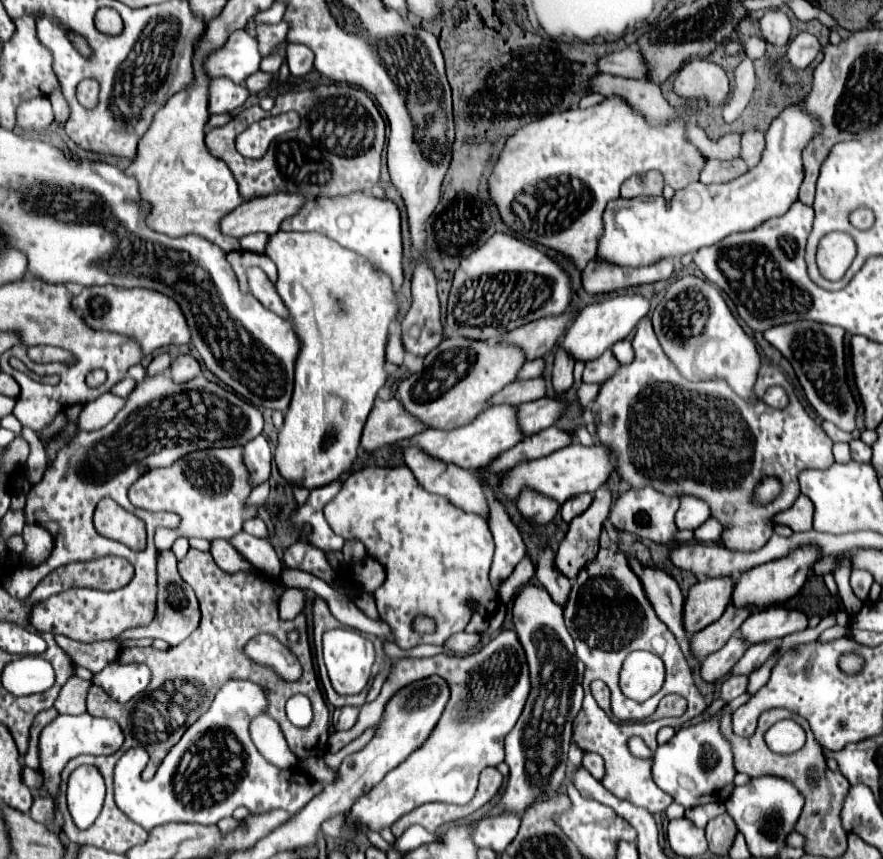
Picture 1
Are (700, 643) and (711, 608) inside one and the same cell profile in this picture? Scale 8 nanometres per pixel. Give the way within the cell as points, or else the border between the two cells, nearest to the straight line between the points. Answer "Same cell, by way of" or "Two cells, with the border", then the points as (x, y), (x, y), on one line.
Two cells, with the border (691, 636), (702, 631), (711, 623), (718, 621), (732, 602)

